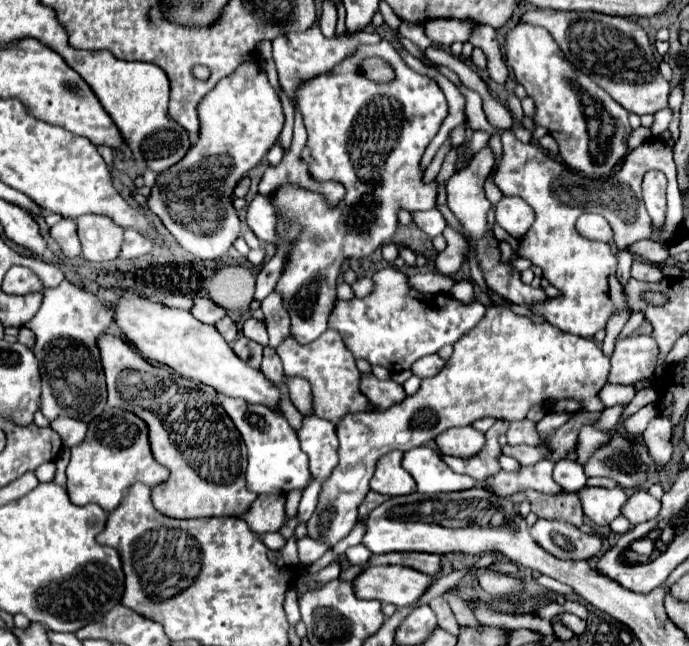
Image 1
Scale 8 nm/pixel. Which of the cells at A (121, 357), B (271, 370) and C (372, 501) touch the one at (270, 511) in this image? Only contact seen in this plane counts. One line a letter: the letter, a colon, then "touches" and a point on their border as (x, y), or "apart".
A: touches (248, 507)
B: apart
C: apart

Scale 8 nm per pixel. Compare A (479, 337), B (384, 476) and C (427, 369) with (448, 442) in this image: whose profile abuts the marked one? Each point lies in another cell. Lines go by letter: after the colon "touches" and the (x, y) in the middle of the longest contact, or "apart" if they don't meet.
A: touches (451, 428)
B: apart
C: apart

